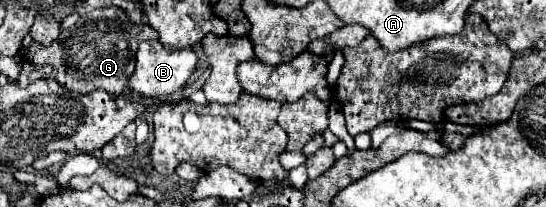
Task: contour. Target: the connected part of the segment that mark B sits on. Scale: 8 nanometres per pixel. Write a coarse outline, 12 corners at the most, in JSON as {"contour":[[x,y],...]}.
{"contour":[[142,41],[128,81],[144,97],[180,91],[198,57]]}

